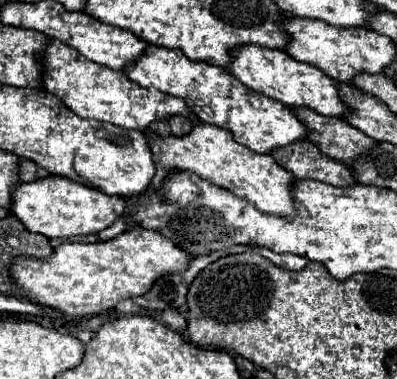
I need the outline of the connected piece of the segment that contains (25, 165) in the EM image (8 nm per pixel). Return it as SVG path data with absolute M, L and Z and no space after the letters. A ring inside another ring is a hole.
M20 160L18 162L18 172L20 172L20 180L22 182L34 182L34 180L40 180L40 178L50 176L42 168L34 166L34 162L30 162L30 160Z

